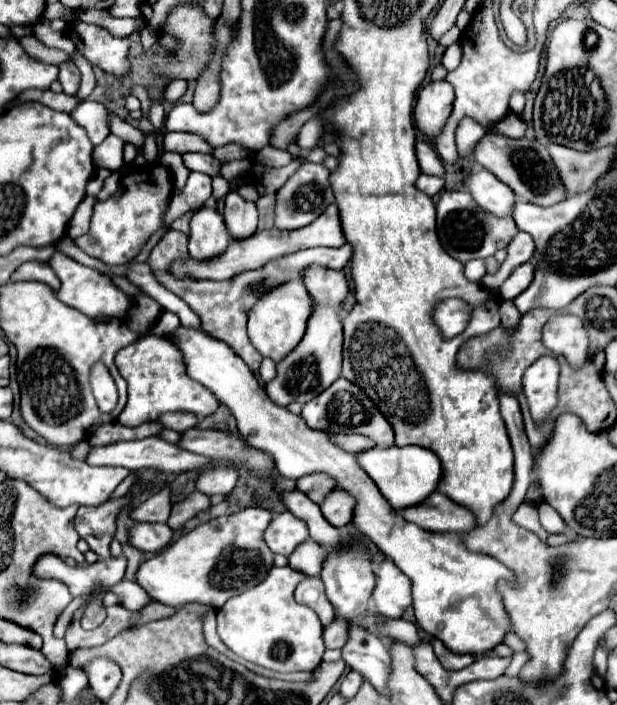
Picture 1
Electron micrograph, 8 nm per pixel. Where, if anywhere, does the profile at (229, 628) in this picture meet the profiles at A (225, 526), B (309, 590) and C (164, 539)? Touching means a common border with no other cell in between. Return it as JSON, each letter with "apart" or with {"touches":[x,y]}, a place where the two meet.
{"A":{"touches":[246,590]},"B":{"touches":[306,605]},"C":"apart"}

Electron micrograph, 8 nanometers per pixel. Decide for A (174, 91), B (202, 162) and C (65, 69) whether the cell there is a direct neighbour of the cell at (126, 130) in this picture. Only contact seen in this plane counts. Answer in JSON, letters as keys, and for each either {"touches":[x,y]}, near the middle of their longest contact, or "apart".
{"A":"apart","B":"apart","C":"apart"}

